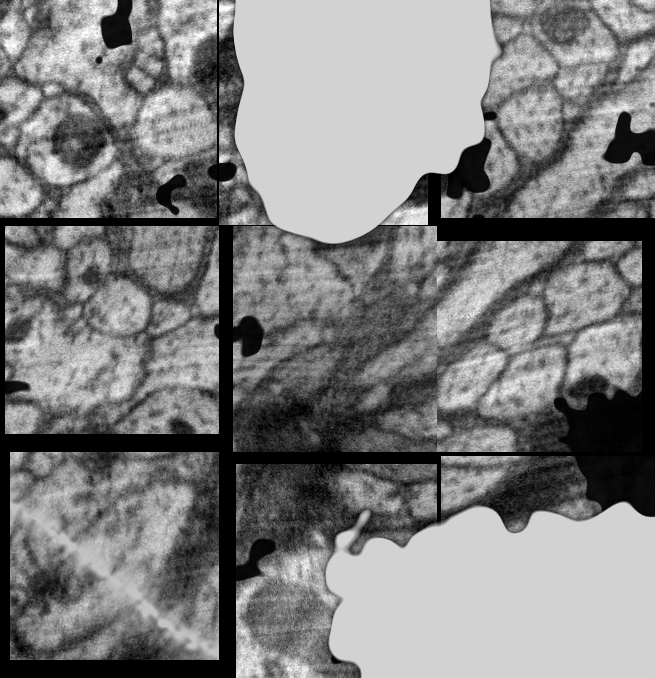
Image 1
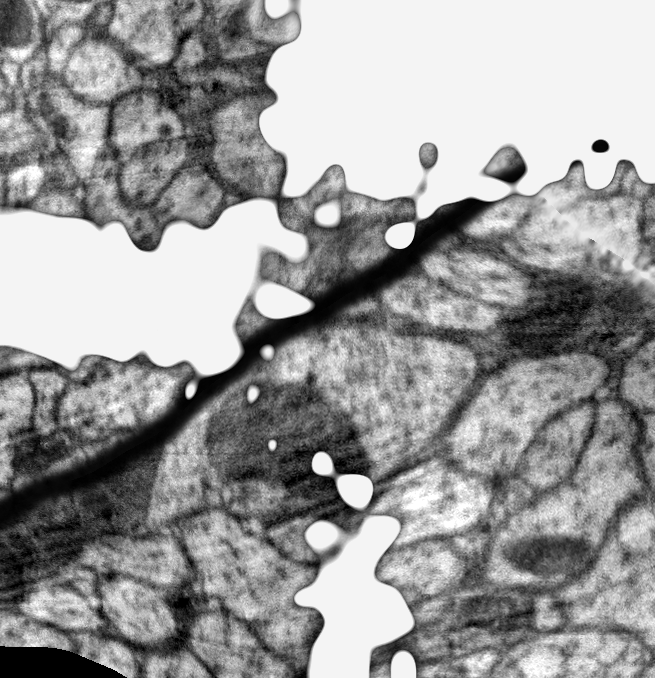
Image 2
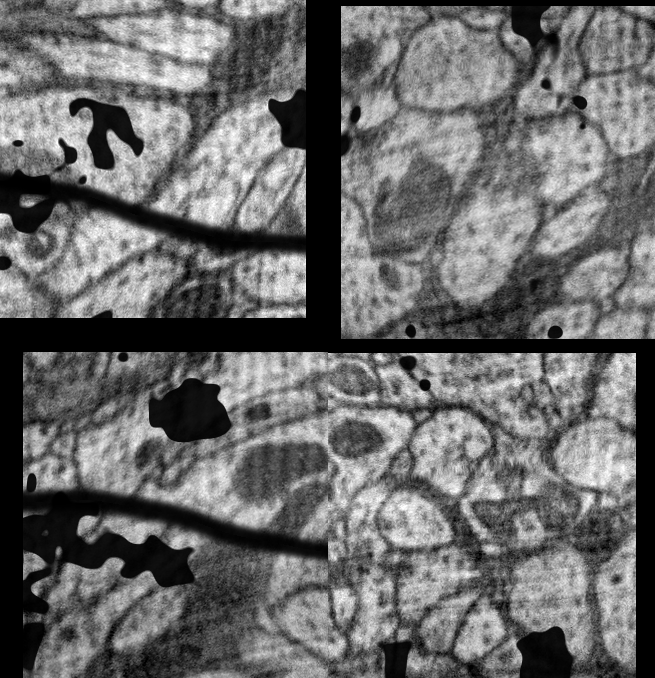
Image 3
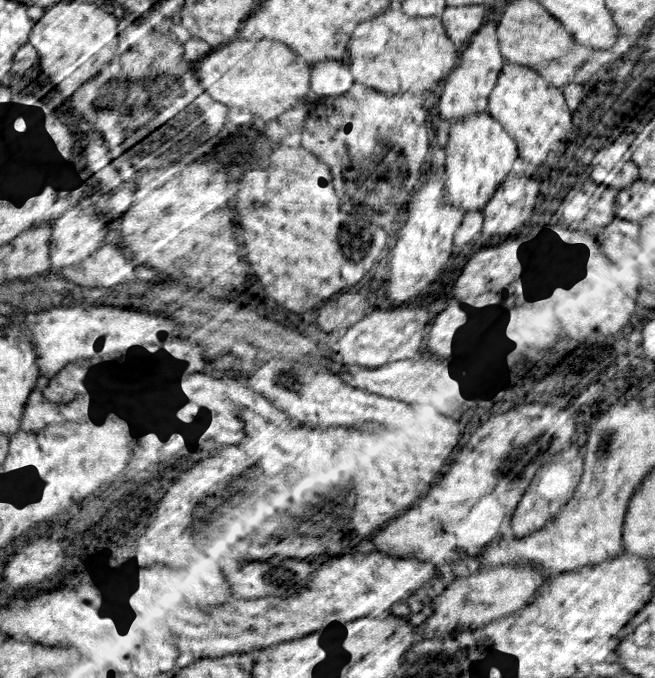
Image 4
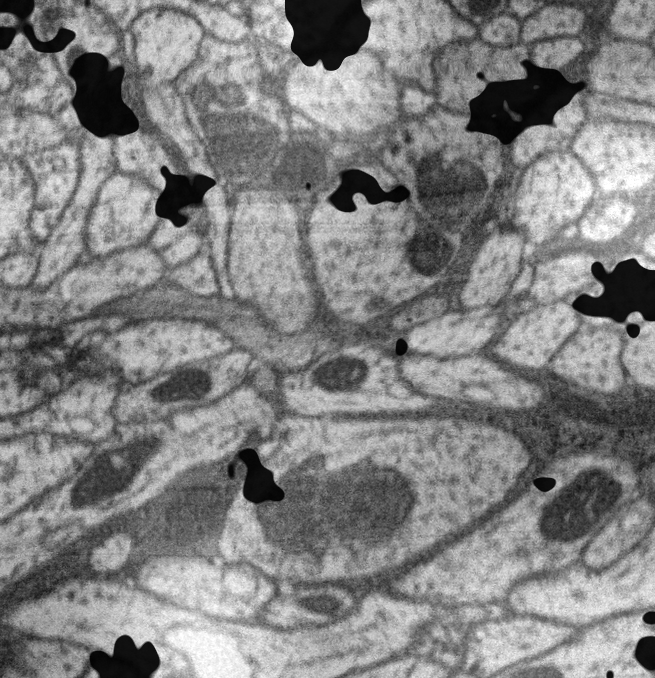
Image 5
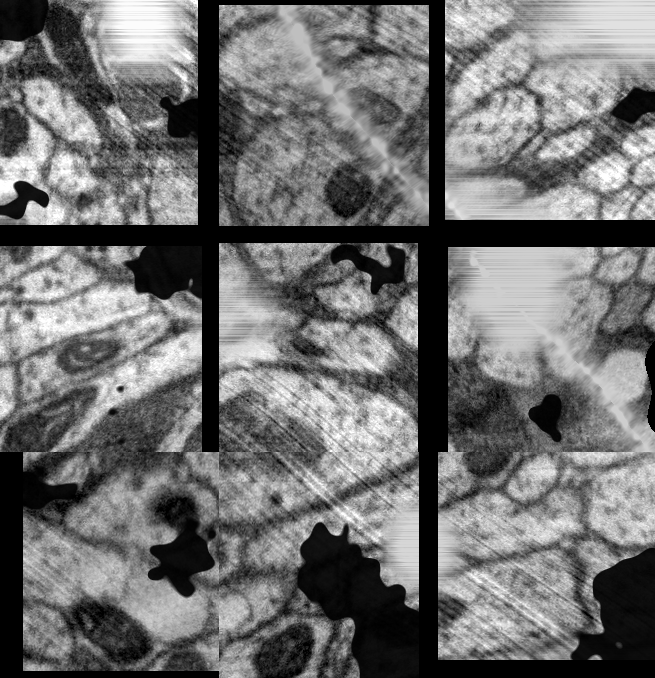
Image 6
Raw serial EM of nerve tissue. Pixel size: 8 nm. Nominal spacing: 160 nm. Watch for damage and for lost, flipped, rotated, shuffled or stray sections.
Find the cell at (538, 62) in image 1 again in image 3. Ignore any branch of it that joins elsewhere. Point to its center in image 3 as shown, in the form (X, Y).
(614, 41)

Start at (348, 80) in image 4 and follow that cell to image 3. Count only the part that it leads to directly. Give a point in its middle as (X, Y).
(372, 107)

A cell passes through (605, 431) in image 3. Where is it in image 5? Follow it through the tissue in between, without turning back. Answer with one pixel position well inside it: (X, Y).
(350, 91)

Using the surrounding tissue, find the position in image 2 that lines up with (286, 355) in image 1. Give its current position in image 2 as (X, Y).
(348, 236)

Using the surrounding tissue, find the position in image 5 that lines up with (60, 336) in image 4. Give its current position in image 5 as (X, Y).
(159, 344)

